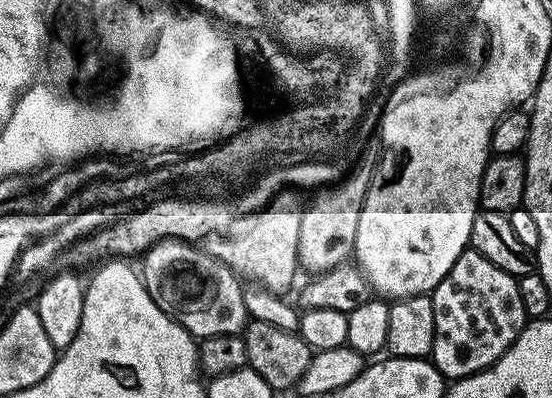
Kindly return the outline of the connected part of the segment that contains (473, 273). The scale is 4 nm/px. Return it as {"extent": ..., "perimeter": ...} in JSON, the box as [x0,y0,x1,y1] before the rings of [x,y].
{"extent":[432,249,528,380],"perimeter":[[[467,249],[452,265],[452,269],[444,276],[432,292],[434,312],[436,313],[436,329],[434,330],[434,349],[432,362],[447,380],[465,379],[485,367],[492,367],[505,351],[514,344],[516,337],[528,322],[524,313],[524,301],[520,301],[518,279],[504,273],[504,269],[496,269],[488,257],[480,257],[473,249]]]}

